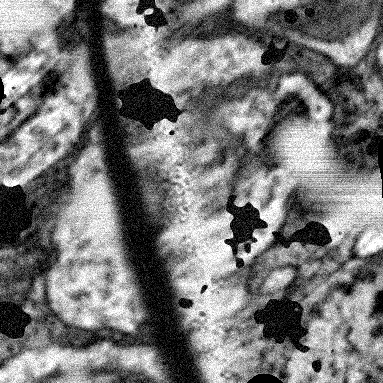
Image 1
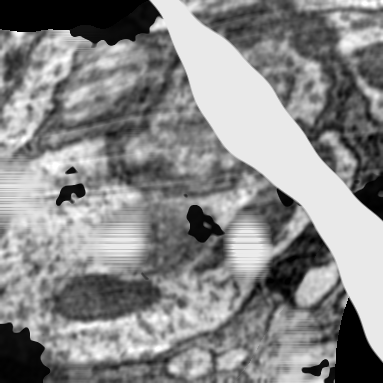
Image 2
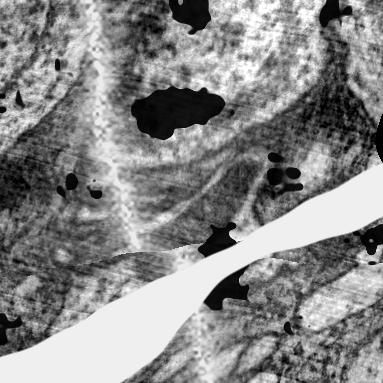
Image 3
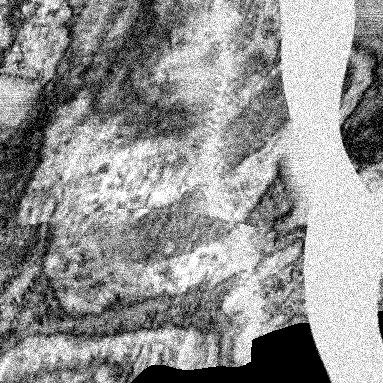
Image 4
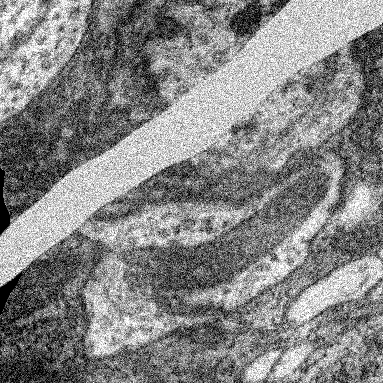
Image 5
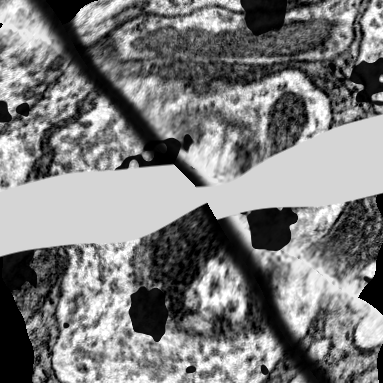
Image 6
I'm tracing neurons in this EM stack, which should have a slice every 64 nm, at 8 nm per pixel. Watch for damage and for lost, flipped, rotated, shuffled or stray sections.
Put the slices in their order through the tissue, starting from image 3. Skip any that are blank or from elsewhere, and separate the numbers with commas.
3, 5, 4, 2, 1, 6

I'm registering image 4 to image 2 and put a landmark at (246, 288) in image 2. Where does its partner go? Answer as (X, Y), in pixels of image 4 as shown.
(271, 174)

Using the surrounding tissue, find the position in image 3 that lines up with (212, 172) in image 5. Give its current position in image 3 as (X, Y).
(168, 148)

